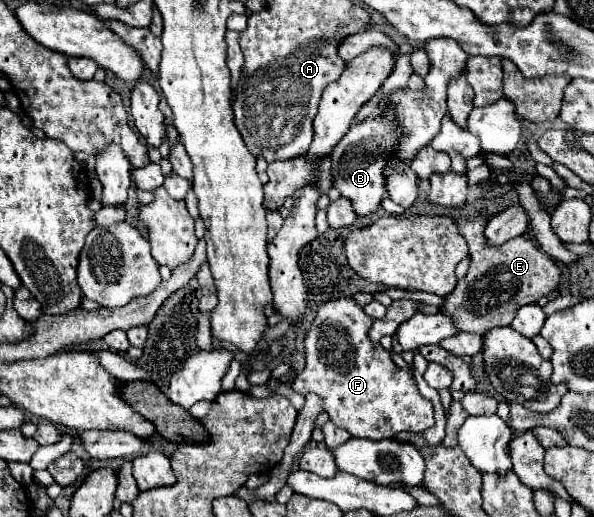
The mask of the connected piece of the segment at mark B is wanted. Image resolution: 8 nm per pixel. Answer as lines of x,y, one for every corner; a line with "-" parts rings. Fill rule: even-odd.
369,118
359,124
355,124
341,142
331,152
331,176
333,186
341,192
343,198
347,198
355,206
357,216
371,216
381,200
385,198
385,180
383,180
383,166
387,164
387,156
391,154
391,148
397,146
397,140
401,134
395,128
397,122
391,122
391,118

